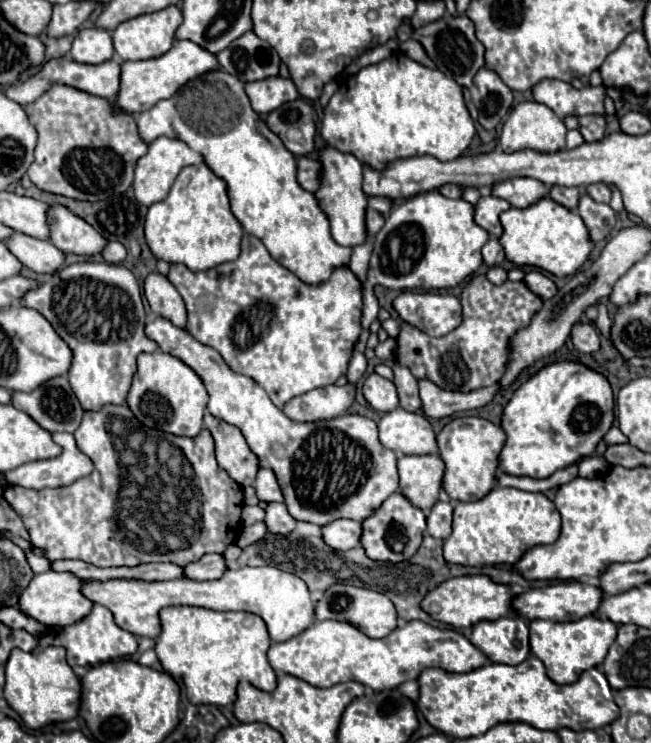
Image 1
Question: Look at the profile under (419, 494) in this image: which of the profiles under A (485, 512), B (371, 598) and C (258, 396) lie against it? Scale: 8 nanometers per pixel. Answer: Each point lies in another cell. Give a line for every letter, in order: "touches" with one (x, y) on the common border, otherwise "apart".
A: apart
B: apart
C: touches (397, 474)

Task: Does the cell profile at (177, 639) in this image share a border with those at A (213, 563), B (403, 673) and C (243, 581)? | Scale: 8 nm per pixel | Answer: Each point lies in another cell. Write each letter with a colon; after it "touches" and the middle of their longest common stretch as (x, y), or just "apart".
A: apart
B: touches (269, 661)
C: touches (213, 610)

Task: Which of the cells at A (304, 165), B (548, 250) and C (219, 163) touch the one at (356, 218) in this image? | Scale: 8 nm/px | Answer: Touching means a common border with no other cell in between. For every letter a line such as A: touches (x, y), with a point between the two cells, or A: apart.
A: touches (320, 173)
B: apart
C: touches (328, 223)

